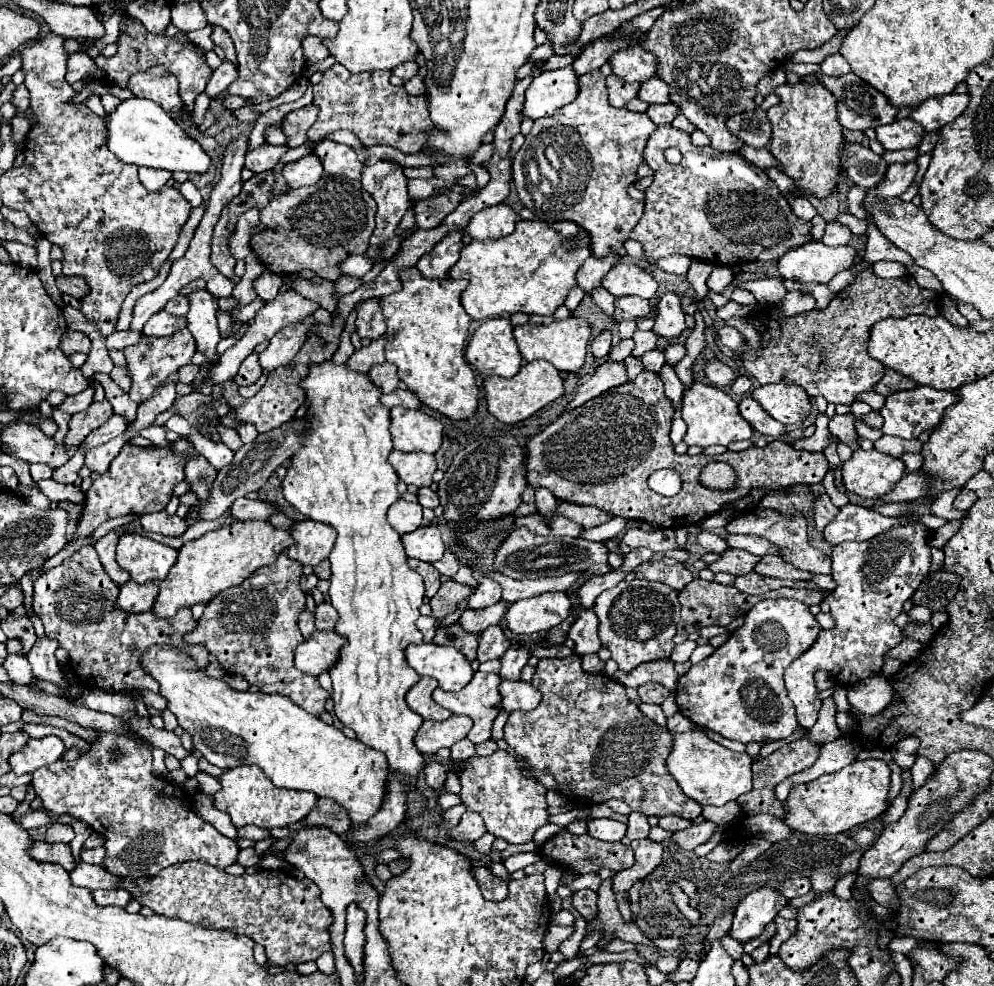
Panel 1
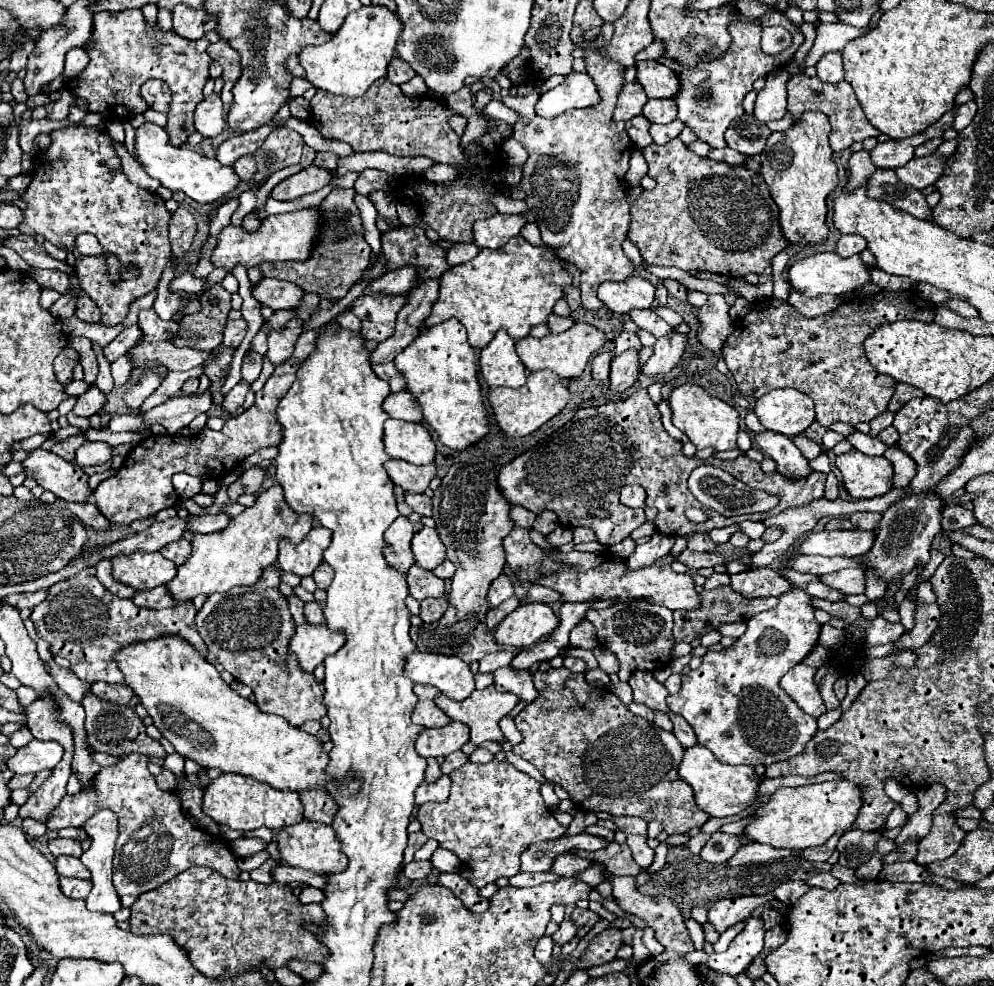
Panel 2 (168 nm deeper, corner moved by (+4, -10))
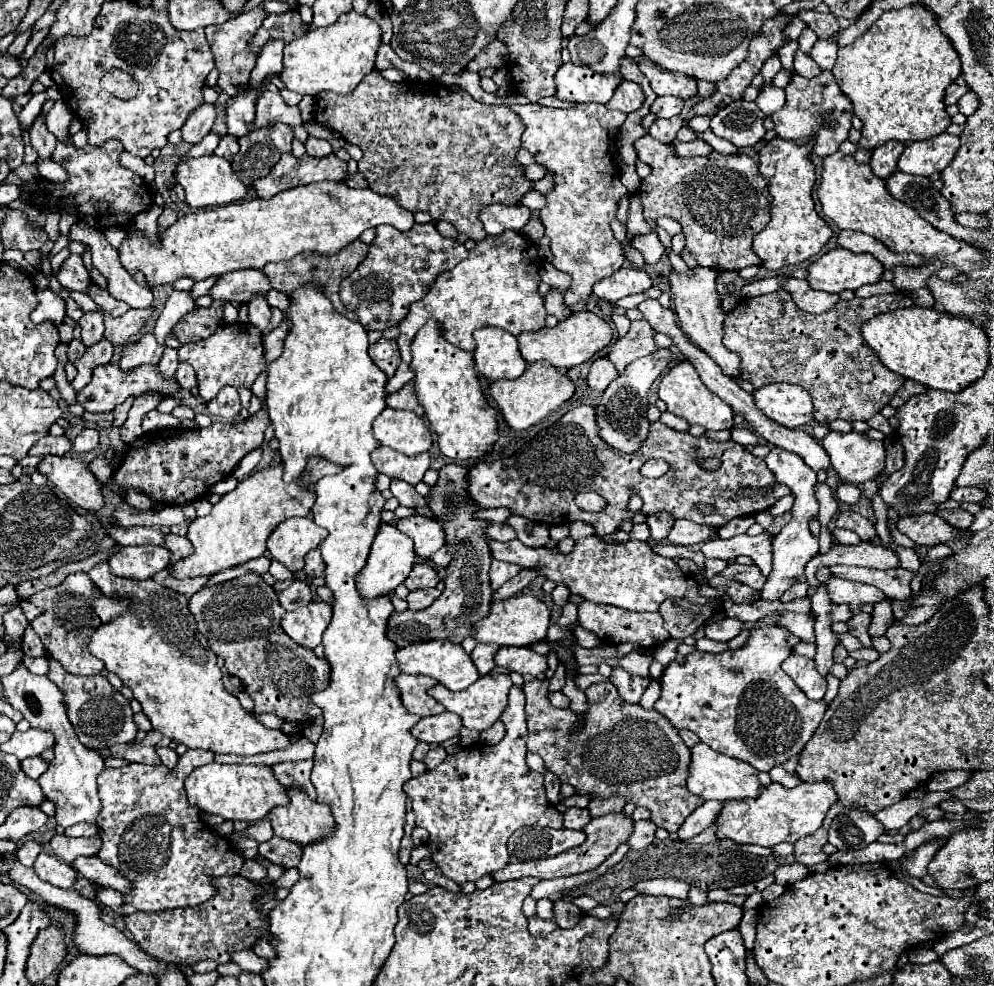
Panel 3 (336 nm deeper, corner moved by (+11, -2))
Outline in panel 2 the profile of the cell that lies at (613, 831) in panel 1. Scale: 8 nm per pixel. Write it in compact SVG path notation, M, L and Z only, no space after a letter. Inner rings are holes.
M586 832L576 834L576 836L562 836L556 840L542 840L540 844L530 844L526 852L520 856L522 866L520 870L524 872L544 872L550 870L556 856L568 854L570 850L586 850L594 852L604 848L608 842L600 840L598 836L590 836Z

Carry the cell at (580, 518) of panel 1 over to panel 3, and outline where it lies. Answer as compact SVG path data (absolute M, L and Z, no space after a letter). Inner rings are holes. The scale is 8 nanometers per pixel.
M573 522L571 524L571 538L579 540L579 538L587 538L593 536L593 528L589 528L589 524L585 522Z

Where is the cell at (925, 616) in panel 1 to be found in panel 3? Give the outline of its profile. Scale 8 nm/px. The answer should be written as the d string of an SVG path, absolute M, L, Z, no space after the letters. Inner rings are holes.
M941 544L941 546L933 546L933 548L929 548L929 552L925 554L925 558L923 558L923 566L925 564L931 564L931 562L935 562L935 560L939 560L939 558L947 558L947 556L951 556L953 552L951 552L951 548L949 546L945 546L945 544Z

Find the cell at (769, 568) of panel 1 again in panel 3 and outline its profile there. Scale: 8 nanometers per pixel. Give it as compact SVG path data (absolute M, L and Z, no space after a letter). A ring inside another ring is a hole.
M831 576L825 582L825 590L835 604L859 606L859 604L875 604L875 602L885 598L885 594L881 590L877 590L869 584L849 582L849 580L841 580L841 578L835 578L835 576Z

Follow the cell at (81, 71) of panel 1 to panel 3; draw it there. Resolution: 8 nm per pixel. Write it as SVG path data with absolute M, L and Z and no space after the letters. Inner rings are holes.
M39 112L37 118L33 120L31 128L29 128L29 136L31 136L31 146L37 150L39 158L51 158L53 148L57 144L57 138L47 130L45 126L45 118L47 114Z

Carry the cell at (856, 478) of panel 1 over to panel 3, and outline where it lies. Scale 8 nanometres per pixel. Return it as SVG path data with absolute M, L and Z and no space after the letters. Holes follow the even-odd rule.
M829 432L823 438L823 448L831 458L831 466L845 484L861 486L885 468L883 442L867 440L859 432Z

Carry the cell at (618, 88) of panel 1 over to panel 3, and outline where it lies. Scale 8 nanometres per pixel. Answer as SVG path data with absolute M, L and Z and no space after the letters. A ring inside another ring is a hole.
M623 80L613 98L607 102L607 108L609 110L621 110L621 112L635 112L639 106L643 104L643 92L639 88L639 84L635 82L629 82L629 80Z

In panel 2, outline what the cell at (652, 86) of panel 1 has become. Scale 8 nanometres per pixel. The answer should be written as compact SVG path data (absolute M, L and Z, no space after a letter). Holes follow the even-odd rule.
M648 100L642 112L654 124L670 124L676 120L676 102L674 100Z

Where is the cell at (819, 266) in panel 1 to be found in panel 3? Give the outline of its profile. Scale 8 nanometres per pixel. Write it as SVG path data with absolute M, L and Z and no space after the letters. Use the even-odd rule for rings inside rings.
M833 248L807 266L807 282L813 290L841 292L857 290L863 284L879 282L883 264L869 254L853 254Z

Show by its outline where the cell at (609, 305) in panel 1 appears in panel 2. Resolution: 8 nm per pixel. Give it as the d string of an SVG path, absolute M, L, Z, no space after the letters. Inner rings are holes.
M586 48L584 60L586 72L598 86L602 102L592 108L564 112L556 118L518 116L514 138L530 154L522 168L520 188L528 194L526 204L536 216L542 240L546 246L556 248L564 262L574 264L582 272L582 306L598 310L604 306L596 296L598 286L606 280L624 280L634 272L634 264L620 246L630 226L624 174L628 172L628 160L634 148L624 130L624 122L612 120L612 98L624 86L626 66L608 60L602 48Z

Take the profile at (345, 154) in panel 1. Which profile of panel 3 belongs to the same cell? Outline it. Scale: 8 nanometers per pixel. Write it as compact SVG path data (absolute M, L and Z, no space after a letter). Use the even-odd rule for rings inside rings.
M311 138L305 142L305 148L307 148L307 154L313 156L313 158L323 158L323 156L329 156L333 150L329 146L327 140L319 140L319 138Z

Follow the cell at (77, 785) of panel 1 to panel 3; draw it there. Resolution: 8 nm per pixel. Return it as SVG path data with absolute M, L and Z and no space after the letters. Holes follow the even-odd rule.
M187 750L171 772L163 766L127 764L99 774L103 846L97 856L131 882L131 892L123 896L125 904L137 910L197 906L215 892L211 876L235 876L241 872L243 858L227 838L201 824L199 810L189 806L183 788L187 776L197 766L213 762L213 758L213 752Z

